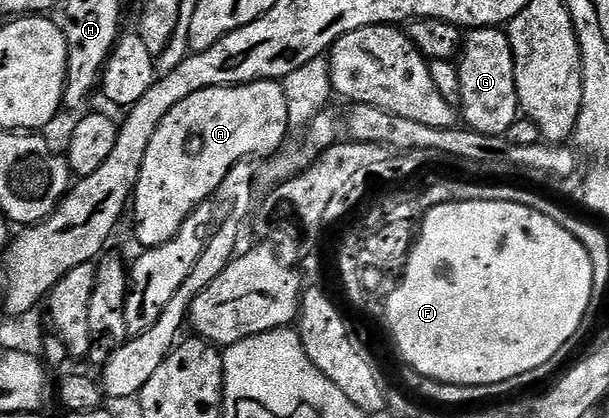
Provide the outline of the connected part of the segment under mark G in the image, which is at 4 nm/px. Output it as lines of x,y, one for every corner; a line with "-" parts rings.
503,27
473,28
463,37
458,57
460,102
464,120
471,131
487,136
503,136
521,115
518,86
514,74
514,54

